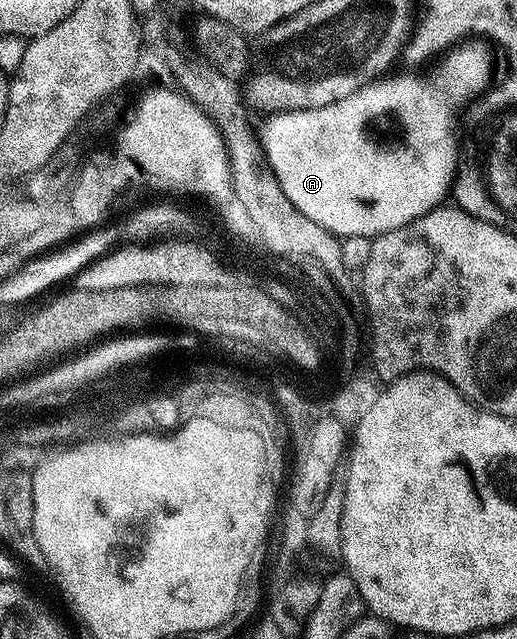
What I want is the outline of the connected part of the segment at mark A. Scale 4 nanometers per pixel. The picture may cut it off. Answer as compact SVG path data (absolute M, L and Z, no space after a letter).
M458 42L445 53L446 57L442 60L442 72L446 75L446 88L438 80L433 80L430 76L422 74L396 74L397 72L381 76L370 84L360 86L348 98L340 98L340 102L332 102L328 106L319 108L309 108L308 110L296 110L295 112L279 112L271 115L266 125L260 128L260 139L266 158L277 165L278 172L281 173L282 185L288 194L288 202L300 210L312 222L324 226L333 236L347 238L354 232L354 228L374 228L374 236L383 236L391 228L399 228L409 221L420 218L428 214L434 208L443 203L442 200L451 195L456 173L460 168L460 144L458 148L458 108L462 108L478 91L485 91L486 84L490 80L490 52L482 44L466 44L470 42Z

